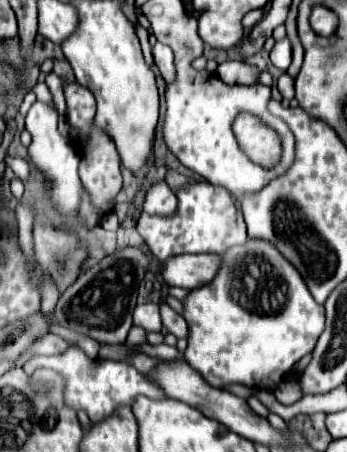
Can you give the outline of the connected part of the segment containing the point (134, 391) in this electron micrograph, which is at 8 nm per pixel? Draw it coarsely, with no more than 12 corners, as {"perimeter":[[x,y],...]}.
{"perimeter":[[78,347],[24,365],[60,371],[66,403],[90,421],[138,395],[164,393],[132,365]]}

